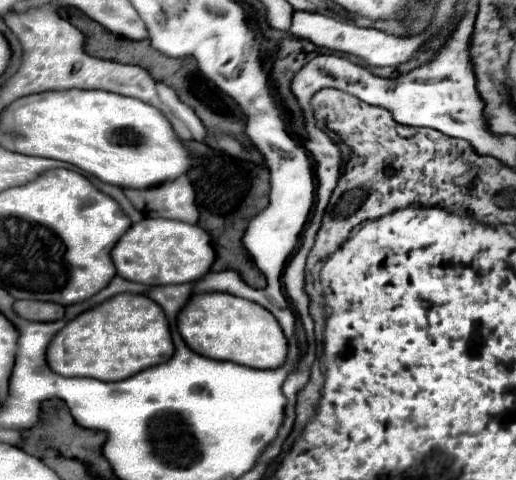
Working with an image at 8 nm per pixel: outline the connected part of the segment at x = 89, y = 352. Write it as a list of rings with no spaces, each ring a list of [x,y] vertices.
[[[118,294],[70,320],[50,342],[46,360],[60,376],[88,376],[116,382],[164,364],[172,354],[174,344],[164,310],[144,294]]]

